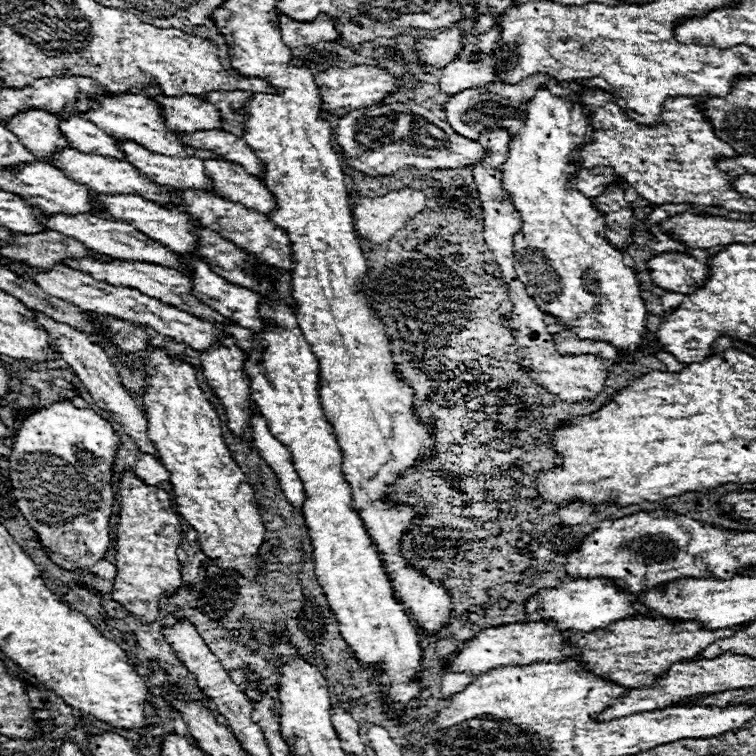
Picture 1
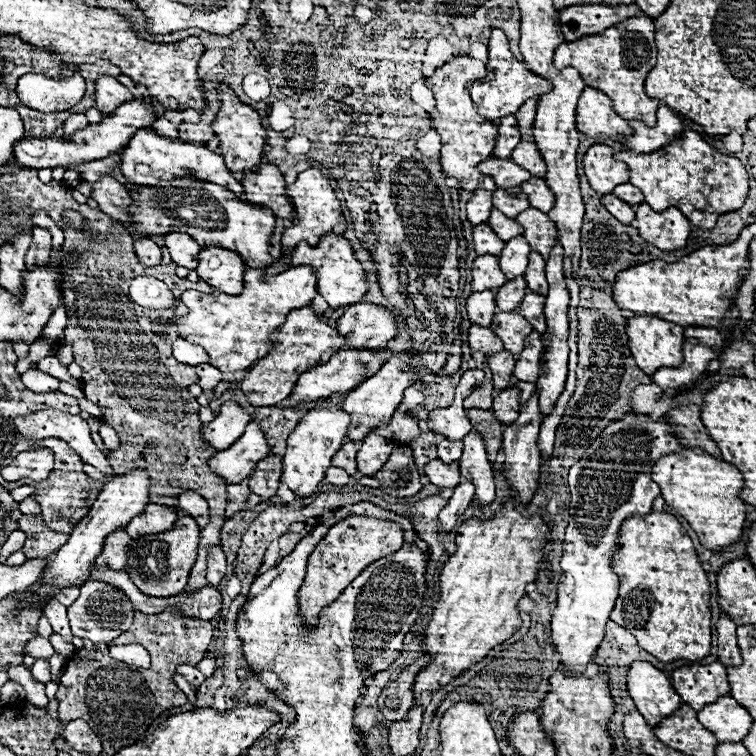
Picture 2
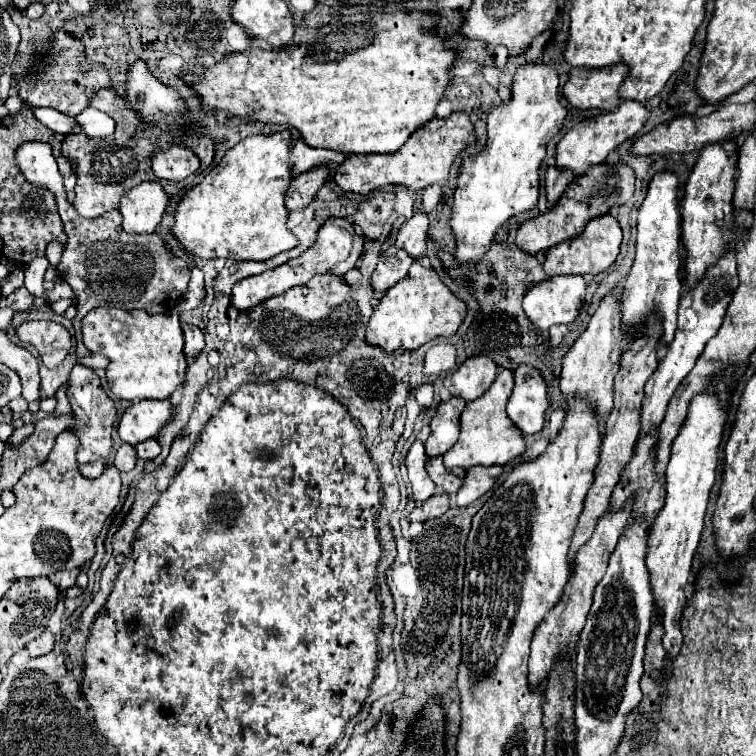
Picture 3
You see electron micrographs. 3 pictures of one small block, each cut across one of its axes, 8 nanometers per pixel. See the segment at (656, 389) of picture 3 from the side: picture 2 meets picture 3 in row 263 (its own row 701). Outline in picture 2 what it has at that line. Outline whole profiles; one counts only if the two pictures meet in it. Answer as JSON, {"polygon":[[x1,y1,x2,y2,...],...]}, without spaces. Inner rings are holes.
{"polygon":[[724,696,724,700,716,700,716,704,708,704,708,708,702,708,698,712,698,720,710,732,714,732,720,742,744,740,754,724,752,716,730,696]]}

